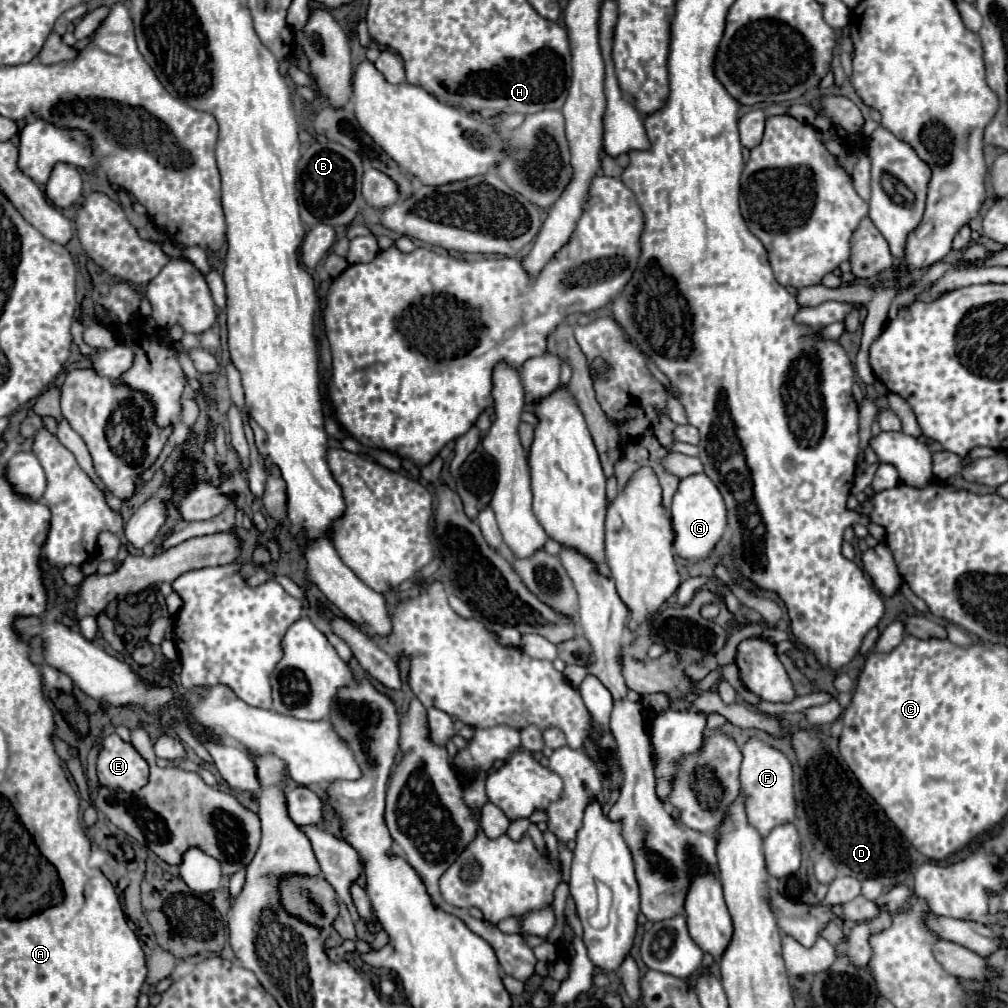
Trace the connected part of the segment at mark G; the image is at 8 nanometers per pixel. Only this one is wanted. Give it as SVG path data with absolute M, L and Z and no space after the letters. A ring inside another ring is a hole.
M696 473L680 481L678 491L674 493L674 499L672 499L670 515L672 515L672 527L674 527L674 551L688 561L698 561L708 557L726 529L724 499L718 487L712 483L712 479L706 473Z

